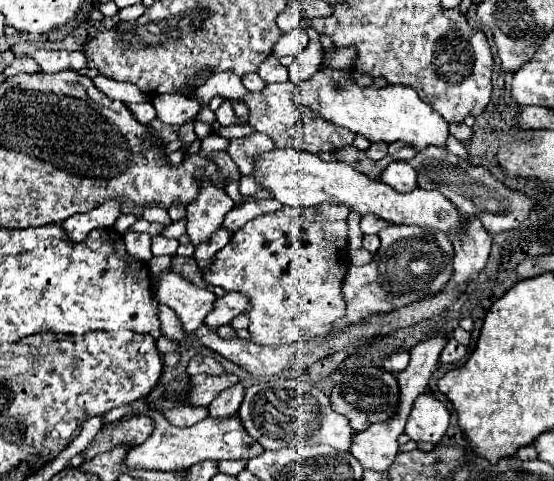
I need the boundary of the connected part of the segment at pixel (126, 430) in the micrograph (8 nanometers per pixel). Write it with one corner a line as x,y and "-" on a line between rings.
132,416
128,420
104,424
102,430
94,436
94,440
84,450
84,460
92,460
100,452
108,452
118,444
138,446
142,444
154,430
154,422
148,416

